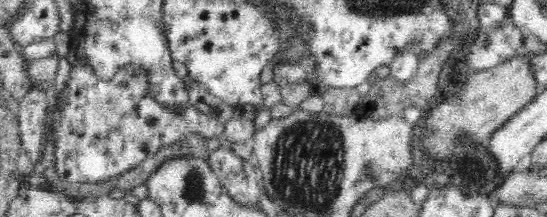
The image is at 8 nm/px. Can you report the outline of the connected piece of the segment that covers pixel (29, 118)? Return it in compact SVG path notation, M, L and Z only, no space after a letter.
M34 83L28 92L19 99L19 128L21 143L27 146L30 159L39 159L40 139L46 129L46 115L48 113L48 97L44 89Z

